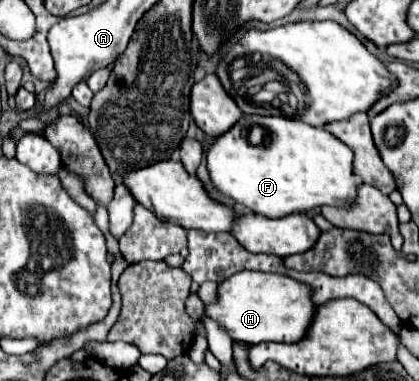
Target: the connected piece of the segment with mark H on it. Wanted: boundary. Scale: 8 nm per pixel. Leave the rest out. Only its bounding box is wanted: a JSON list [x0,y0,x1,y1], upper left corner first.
[203,270,313,346]

